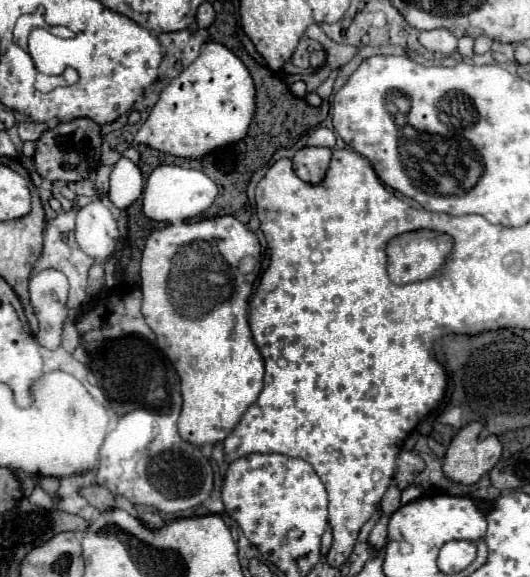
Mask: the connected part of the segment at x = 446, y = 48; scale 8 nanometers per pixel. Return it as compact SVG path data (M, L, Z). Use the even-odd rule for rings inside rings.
M429 30L419 34L419 42L433 54L451 56L457 48L457 38L447 30Z

